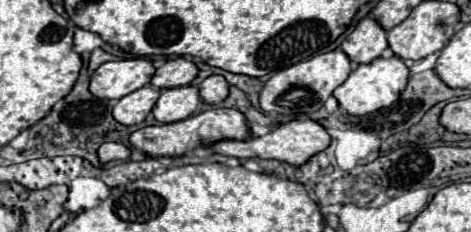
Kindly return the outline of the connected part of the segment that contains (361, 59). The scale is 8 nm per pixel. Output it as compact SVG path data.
M370 16L358 22L354 32L340 46L346 56L356 64L370 64L370 60L380 58L380 54L388 48L386 32L378 26L378 22Z

